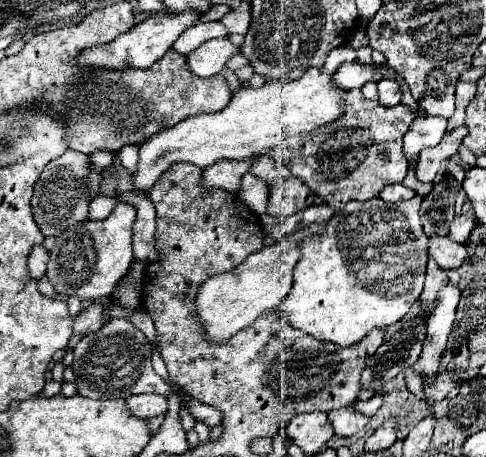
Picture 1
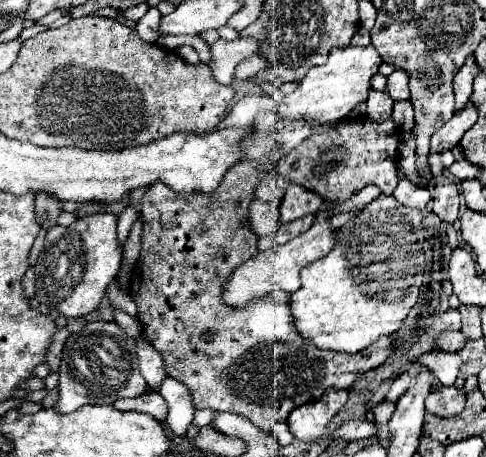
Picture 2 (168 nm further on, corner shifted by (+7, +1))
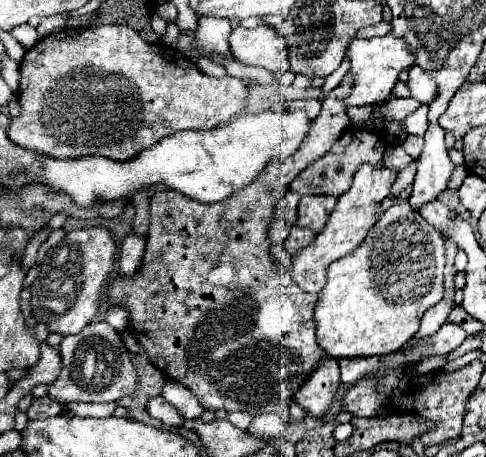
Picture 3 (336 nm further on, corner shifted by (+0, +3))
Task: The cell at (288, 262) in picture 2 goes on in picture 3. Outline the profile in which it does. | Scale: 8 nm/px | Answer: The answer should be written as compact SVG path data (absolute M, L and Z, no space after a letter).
M360 165L360 169L354 175L354 183L352 187L338 197L338 203L334 207L334 211L328 217L328 223L324 227L322 233L316 235L314 243L300 249L296 255L292 255L292 279L308 293L318 293L324 285L326 285L326 271L328 265L338 261L340 257L346 257L348 253L352 253L354 249L358 249L366 235L370 233L370 229L378 223L382 211L380 211L380 203L390 195L390 187L396 181L398 171L392 171L384 165L372 167L372 165Z

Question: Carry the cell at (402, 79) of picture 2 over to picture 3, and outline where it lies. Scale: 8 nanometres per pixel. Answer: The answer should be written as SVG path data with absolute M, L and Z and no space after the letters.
M420 67L410 69L408 89L412 91L412 97L418 99L420 103L432 103L436 99L436 83Z

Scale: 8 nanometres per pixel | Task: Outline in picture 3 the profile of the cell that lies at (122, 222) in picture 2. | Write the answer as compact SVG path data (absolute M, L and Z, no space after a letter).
M118 306L111 307L106 313L105 322L119 332L125 331L128 329L128 311Z

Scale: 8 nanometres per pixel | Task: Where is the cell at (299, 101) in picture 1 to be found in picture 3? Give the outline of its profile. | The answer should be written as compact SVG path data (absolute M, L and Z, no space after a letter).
M394 33L372 39L354 39L348 55L350 71L354 73L354 89L350 97L346 97L346 105L374 105L386 101L398 83L398 75L416 65L416 55L408 49L408 43L402 37L394 37Z

